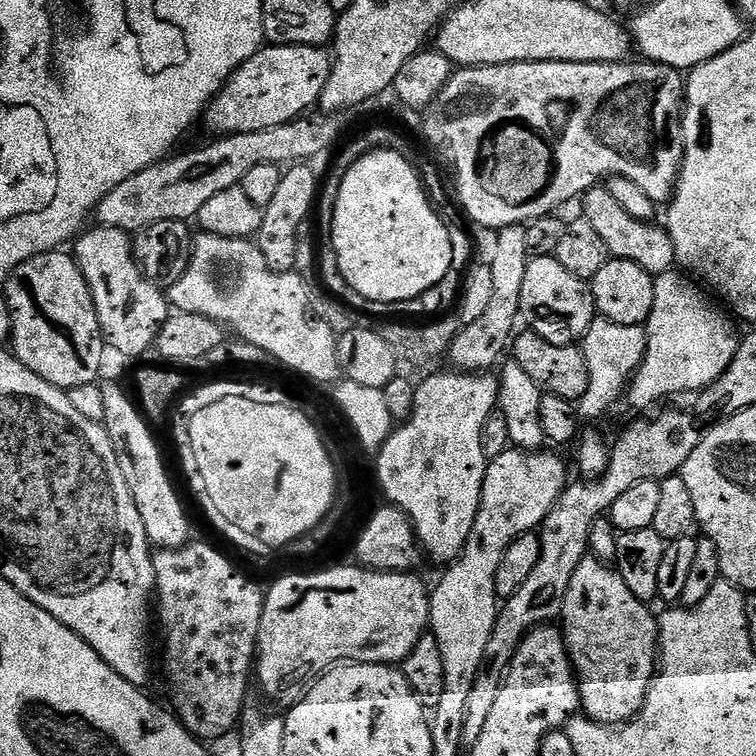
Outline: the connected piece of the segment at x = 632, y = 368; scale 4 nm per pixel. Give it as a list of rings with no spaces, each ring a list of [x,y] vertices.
[[[603,318],[593,320],[584,336],[582,347],[586,358],[586,370],[590,370],[590,386],[578,402],[578,415],[584,422],[600,422],[628,391],[633,376],[640,369],[648,345],[647,331],[641,326],[618,326]]]

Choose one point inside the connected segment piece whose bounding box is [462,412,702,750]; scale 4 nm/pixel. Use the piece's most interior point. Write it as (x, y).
(653, 451)

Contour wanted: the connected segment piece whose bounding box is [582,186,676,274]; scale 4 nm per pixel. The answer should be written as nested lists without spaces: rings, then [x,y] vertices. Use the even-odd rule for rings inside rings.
[[[604,186],[589,188],[582,197],[582,203],[584,203],[583,219],[588,220],[590,226],[594,226],[595,232],[602,237],[602,242],[606,242],[609,257],[629,260],[642,266],[642,270],[653,274],[673,271],[676,264],[674,242],[661,225],[659,228],[659,223],[639,220],[626,214],[626,210],[622,210],[622,206],[618,206],[617,200],[609,194],[607,187]]]

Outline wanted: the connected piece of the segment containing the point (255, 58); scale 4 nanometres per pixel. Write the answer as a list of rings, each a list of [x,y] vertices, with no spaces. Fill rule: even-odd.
[[[274,44],[261,47],[249,60],[242,62],[237,72],[224,83],[221,92],[209,102],[202,113],[202,124],[216,132],[212,134],[250,134],[254,130],[270,130],[299,120],[319,105],[333,59],[333,53],[324,46]]]

